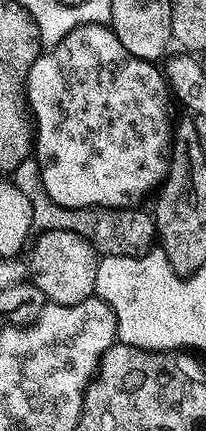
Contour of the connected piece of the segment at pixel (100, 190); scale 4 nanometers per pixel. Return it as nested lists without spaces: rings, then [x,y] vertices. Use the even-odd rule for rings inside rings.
[[[82,24],[74,28],[59,42],[53,45],[50,56],[50,73],[45,76],[40,70],[33,70],[27,76],[26,98],[29,111],[36,125],[36,163],[40,173],[40,187],[56,202],[65,208],[133,208],[141,205],[141,200],[162,184],[170,168],[172,119],[170,104],[172,93],[167,85],[163,69],[153,60],[145,60],[130,54],[123,43],[106,24]]]

